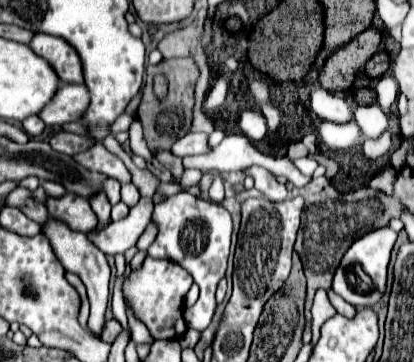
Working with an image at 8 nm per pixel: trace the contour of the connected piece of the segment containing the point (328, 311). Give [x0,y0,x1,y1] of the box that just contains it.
[311,290,337,344]

